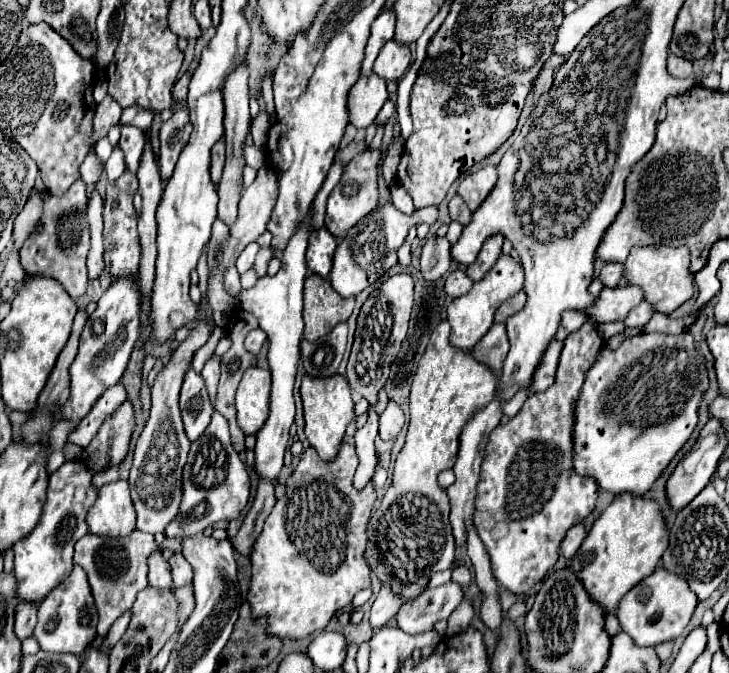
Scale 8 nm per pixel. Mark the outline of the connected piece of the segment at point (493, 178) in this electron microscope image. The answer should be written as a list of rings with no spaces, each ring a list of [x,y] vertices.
[[[487,165],[475,173],[471,173],[469,177],[465,177],[459,183],[459,197],[467,203],[467,207],[471,211],[477,211],[481,207],[481,203],[487,199],[487,195],[491,193],[491,189],[497,183],[497,169],[493,165]]]

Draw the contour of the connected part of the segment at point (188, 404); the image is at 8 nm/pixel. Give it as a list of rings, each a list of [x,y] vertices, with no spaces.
[[[193,369],[187,371],[181,387],[181,413],[189,441],[195,441],[207,429],[213,415],[213,405],[207,395],[205,381]]]

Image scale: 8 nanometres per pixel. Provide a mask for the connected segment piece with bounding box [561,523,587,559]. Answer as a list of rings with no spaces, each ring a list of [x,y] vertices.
[[[583,523],[571,527],[571,529],[567,531],[563,543],[561,543],[561,553],[563,553],[567,559],[571,559],[571,557],[577,553],[577,549],[581,547],[581,543],[583,543],[585,537],[587,537],[587,531],[585,531]]]

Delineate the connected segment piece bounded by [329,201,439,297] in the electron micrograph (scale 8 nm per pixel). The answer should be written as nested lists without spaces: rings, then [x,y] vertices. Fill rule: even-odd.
[[[391,201],[381,203],[379,209],[371,211],[355,227],[351,227],[347,237],[337,245],[335,257],[333,257],[333,269],[329,273],[333,289],[343,297],[353,297],[353,295],[361,293],[365,287],[375,283],[385,271],[389,271],[397,263],[397,249],[405,243],[409,229],[413,225],[419,227],[421,223],[433,225],[437,221],[437,215],[439,215],[437,205],[417,209],[417,215],[405,215],[399,209],[395,209],[395,205]],[[383,257],[387,257],[389,269],[385,269]]]

